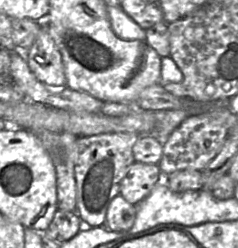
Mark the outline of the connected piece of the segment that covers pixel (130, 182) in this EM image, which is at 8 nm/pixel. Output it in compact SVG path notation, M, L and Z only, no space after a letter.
M135 161L120 182L119 194L130 204L138 205L163 177L158 164Z

